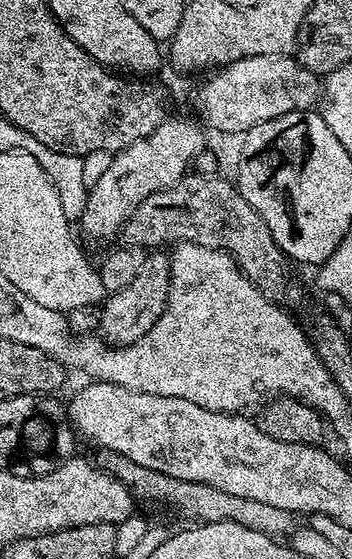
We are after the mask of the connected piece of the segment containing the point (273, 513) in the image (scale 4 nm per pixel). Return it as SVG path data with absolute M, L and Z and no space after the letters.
M104 450L96 453L95 463L102 473L109 472L114 481L124 484L138 497L145 500L154 500L157 504L167 504L175 511L189 516L190 521L197 524L214 524L215 522L235 522L235 526L243 526L247 530L255 530L255 534L263 534L267 538L278 542L292 537L295 531L294 513L287 510L279 510L279 506L271 506L267 502L255 502L252 498L239 498L235 494L223 494L223 490L215 490L215 486L207 486L199 482L187 482L179 478L171 478L162 472L147 470L131 466L127 458L118 452L107 452Z

